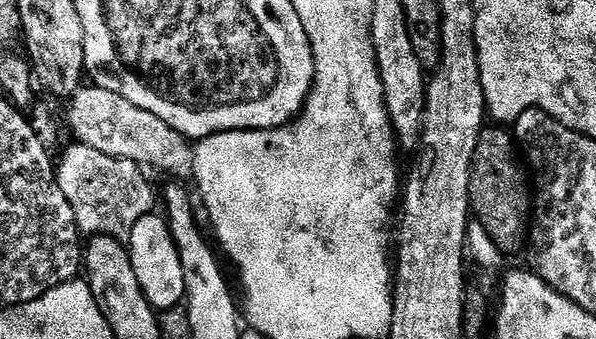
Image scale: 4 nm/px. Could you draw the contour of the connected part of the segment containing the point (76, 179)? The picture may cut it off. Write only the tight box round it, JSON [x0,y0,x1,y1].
[55,142,154,243]

